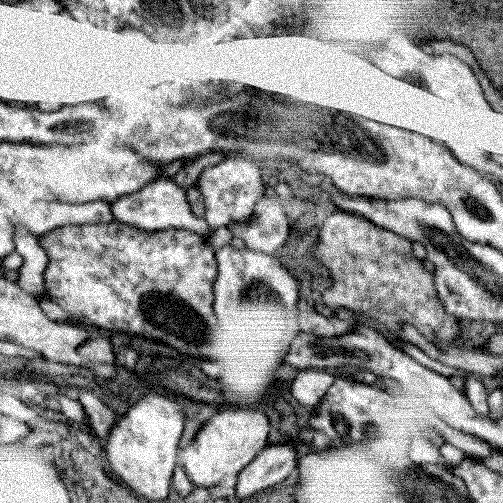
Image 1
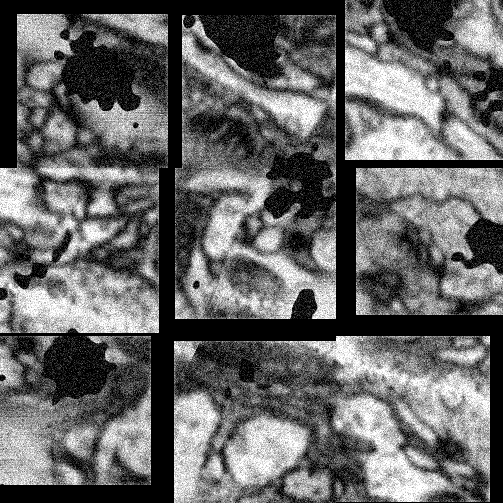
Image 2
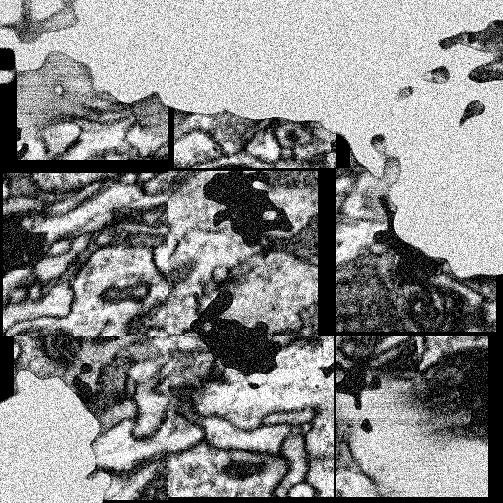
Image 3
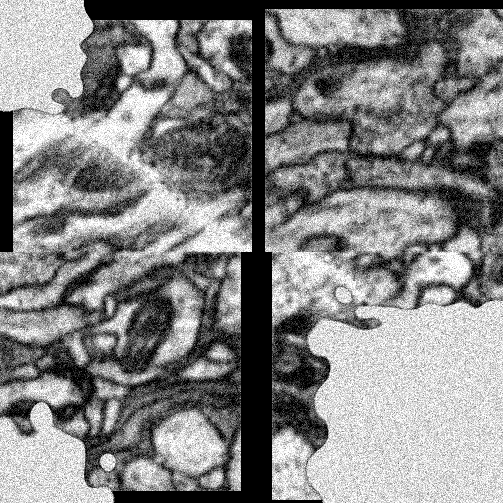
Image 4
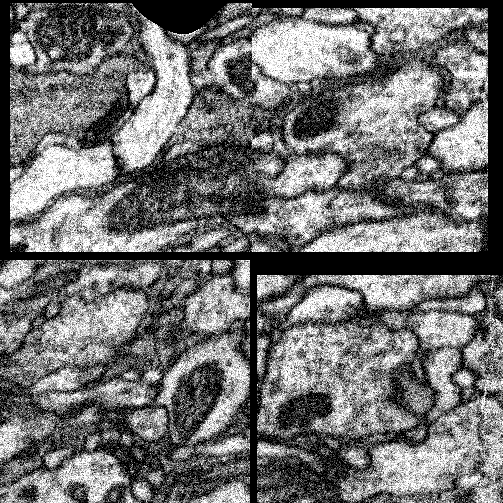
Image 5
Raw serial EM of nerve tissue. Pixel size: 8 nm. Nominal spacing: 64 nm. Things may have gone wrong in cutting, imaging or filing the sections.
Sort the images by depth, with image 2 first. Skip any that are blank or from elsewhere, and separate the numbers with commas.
2, 3, 1, 5, 4

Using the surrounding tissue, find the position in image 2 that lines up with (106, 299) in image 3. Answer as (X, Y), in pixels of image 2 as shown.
(375, 454)

